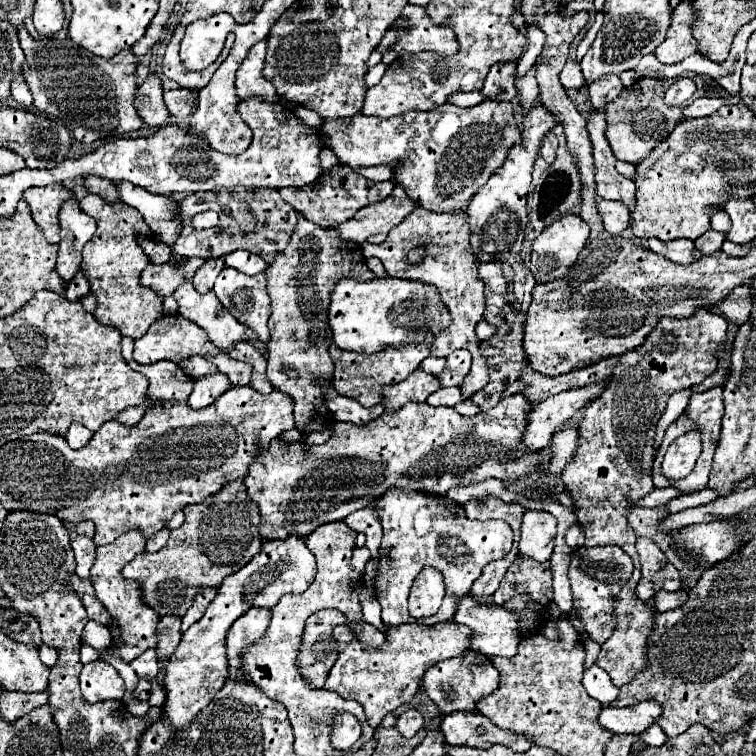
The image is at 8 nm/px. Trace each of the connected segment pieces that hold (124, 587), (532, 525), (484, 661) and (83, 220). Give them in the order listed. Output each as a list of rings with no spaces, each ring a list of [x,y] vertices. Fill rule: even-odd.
[[[129,530],[123,536],[119,536],[115,542],[105,544],[105,546],[97,546],[95,562],[91,566],[91,582],[95,588],[95,596],[99,598],[99,602],[103,602],[103,606],[113,616],[113,620],[119,628],[119,640],[111,640],[109,650],[119,654],[119,658],[127,664],[131,660],[135,660],[139,654],[143,654],[145,650],[157,646],[159,614],[143,602],[139,582],[125,580],[121,574],[123,566],[127,562],[131,562],[137,554],[143,552],[143,542],[145,542],[145,536],[139,530]]]
[[[527,510],[523,514],[519,552],[537,562],[547,562],[553,552],[557,534],[557,520],[541,510]]]
[[[467,650],[451,660],[441,660],[423,676],[423,688],[427,696],[439,706],[443,714],[457,712],[457,710],[475,710],[475,702],[485,698],[487,694],[495,692],[499,686],[499,672],[489,662],[485,654]]]
[[[77,198],[67,200],[59,212],[61,222],[61,242],[59,242],[59,256],[55,264],[55,272],[63,278],[65,284],[79,272],[81,266],[81,250],[87,240],[95,234],[97,226],[95,220],[79,210]]]

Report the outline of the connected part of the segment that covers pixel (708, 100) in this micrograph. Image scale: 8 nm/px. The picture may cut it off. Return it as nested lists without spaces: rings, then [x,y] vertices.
[[[703,96],[695,102],[691,102],[689,106],[683,108],[683,116],[685,118],[701,118],[701,116],[709,116],[713,112],[717,112],[721,106],[729,104],[729,102],[739,102],[739,96],[727,96],[727,98],[711,98],[711,96]]]

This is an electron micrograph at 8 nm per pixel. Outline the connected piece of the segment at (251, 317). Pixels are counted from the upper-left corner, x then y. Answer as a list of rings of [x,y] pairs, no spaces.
[[[225,268],[219,274],[213,292],[239,322],[255,330],[265,346],[269,344],[271,336],[267,320],[271,314],[271,306],[267,296],[265,272],[247,276],[235,268]]]

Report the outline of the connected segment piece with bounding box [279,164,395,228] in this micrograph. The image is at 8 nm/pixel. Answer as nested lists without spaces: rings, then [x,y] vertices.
[[[337,164],[335,168],[331,168],[329,172],[325,172],[319,178],[317,186],[315,186],[315,182],[311,182],[303,188],[281,188],[279,192],[307,220],[311,220],[323,228],[333,228],[345,220],[351,220],[355,216],[355,212],[361,210],[363,206],[385,200],[393,188],[395,188],[393,182],[373,182],[373,180],[367,180],[365,176],[353,172],[349,166]]]

